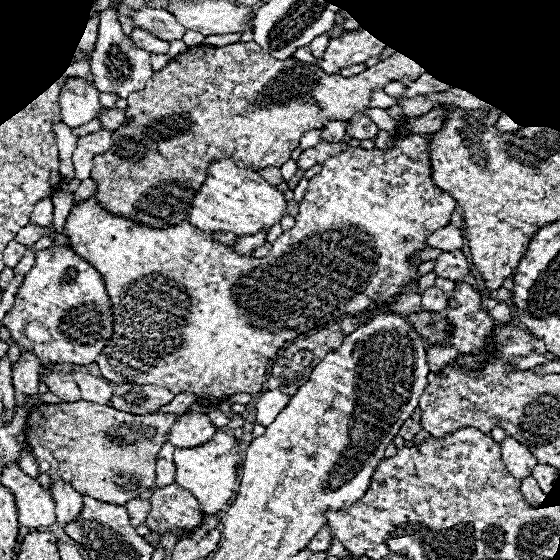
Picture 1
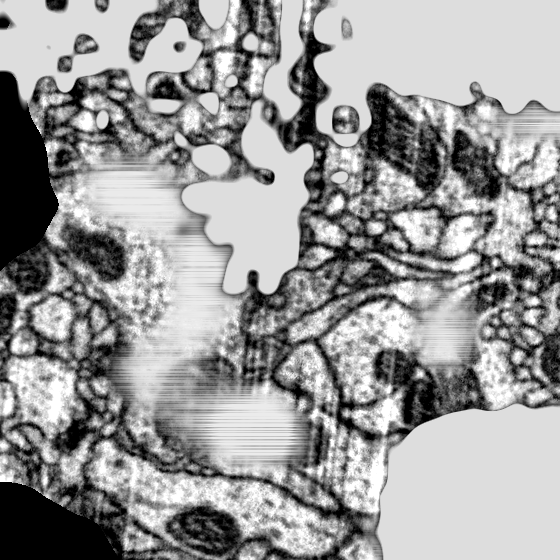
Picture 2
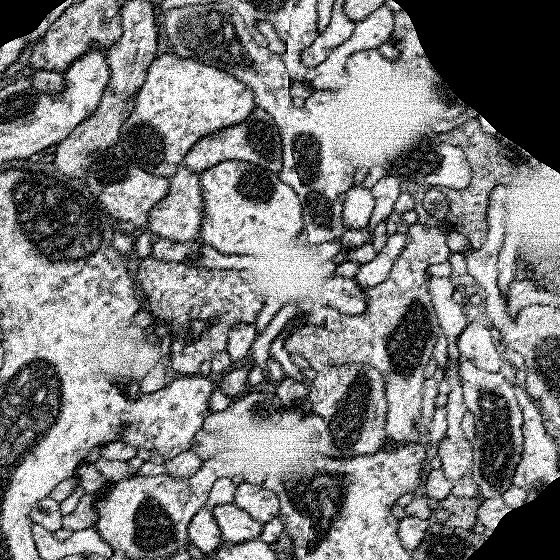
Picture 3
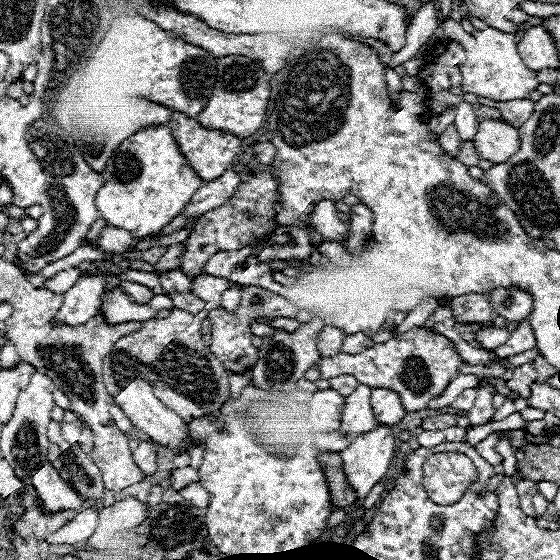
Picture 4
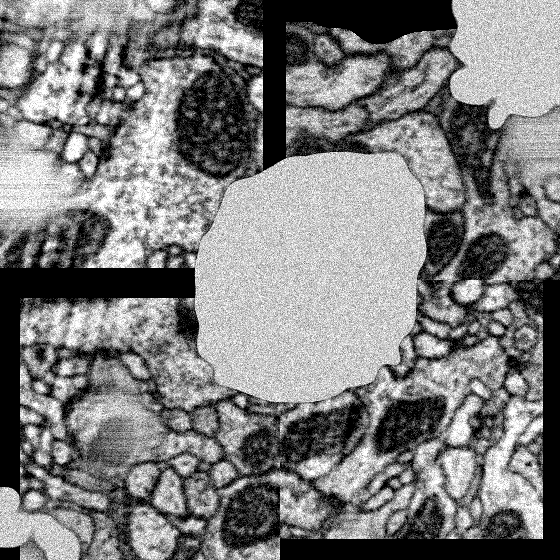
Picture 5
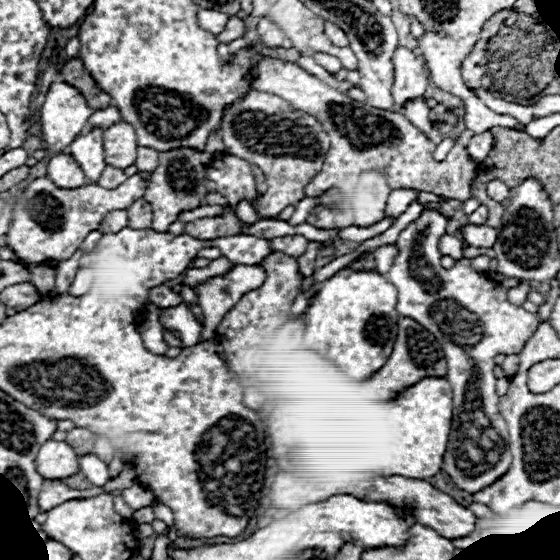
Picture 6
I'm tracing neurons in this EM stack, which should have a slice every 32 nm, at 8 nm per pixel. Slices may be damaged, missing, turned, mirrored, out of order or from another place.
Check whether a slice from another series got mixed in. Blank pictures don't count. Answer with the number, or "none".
1

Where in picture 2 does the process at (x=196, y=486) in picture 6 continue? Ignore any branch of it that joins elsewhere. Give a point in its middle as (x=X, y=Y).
(x=127, y=240)

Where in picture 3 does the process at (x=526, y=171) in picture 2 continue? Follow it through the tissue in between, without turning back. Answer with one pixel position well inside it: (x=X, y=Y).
(x=476, y=345)

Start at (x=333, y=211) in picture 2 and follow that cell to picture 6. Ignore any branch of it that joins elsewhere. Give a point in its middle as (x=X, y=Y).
(x=246, y=212)

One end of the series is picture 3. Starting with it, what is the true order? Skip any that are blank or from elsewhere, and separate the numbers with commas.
3, 5, 6, 4, 2

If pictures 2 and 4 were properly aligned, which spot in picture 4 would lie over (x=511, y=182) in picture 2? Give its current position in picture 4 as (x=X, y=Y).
(x=35, y=365)

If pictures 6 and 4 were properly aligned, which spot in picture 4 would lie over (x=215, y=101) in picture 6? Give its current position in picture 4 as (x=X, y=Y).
(x=220, y=418)

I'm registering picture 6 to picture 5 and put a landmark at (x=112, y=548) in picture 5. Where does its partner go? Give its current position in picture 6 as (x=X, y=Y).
(x=23, y=108)

